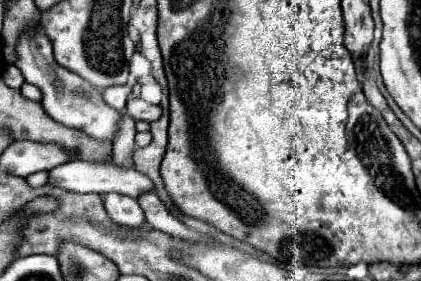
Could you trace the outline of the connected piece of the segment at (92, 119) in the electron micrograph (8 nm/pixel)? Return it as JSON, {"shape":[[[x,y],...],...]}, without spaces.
{"shape":[[[31,29],[29,33],[25,33],[25,37],[21,37],[21,41],[17,43],[17,53],[19,53],[17,67],[21,69],[27,83],[41,89],[41,93],[43,93],[41,103],[55,121],[59,121],[67,127],[73,127],[73,129],[81,129],[83,133],[87,133],[89,137],[93,137],[101,143],[115,139],[115,133],[119,129],[121,111],[109,107],[103,101],[101,93],[89,81],[85,81],[77,73],[71,73],[69,69],[61,67],[53,59],[51,41],[45,37],[45,33],[41,29]]]}

